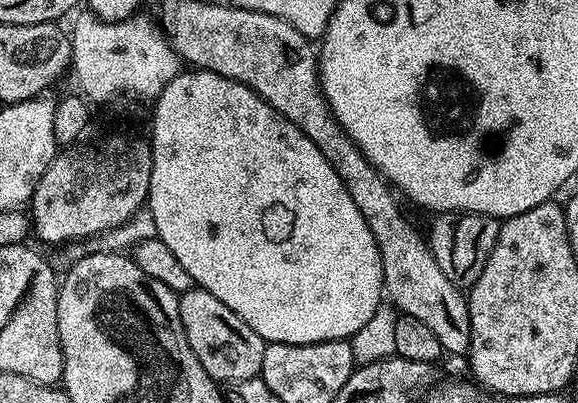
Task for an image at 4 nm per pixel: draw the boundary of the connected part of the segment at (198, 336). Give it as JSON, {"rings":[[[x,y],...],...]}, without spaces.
{"rings":[[[194,286],[179,296],[179,313],[193,354],[197,354],[205,374],[212,376],[216,382],[248,380],[262,373],[267,344],[253,329],[245,326],[245,322],[241,322],[241,318],[237,318],[225,302],[221,302],[221,298],[213,298],[213,294]]]}

